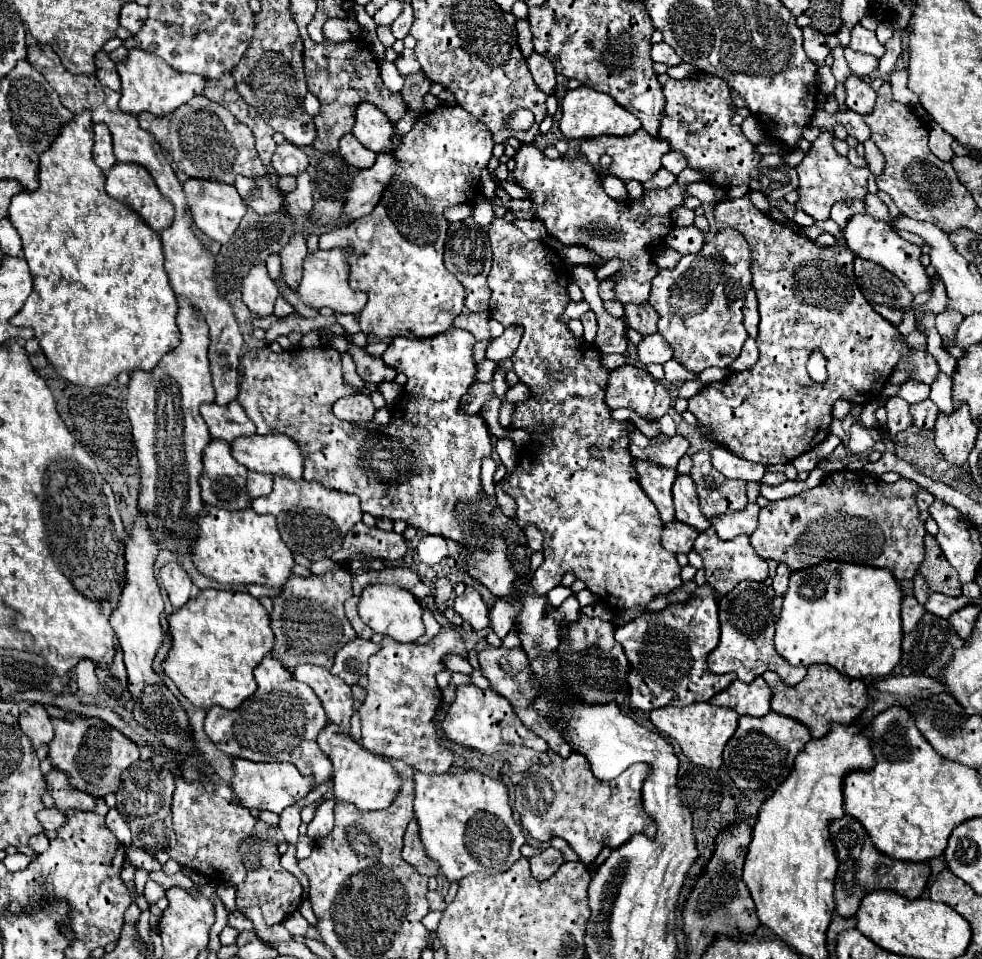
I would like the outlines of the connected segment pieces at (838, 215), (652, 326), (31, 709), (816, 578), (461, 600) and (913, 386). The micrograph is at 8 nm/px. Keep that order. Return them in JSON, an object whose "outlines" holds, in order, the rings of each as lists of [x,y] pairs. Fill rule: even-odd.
{"outlines":[[[[853,201],[853,203],[835,203],[831,209],[831,219],[845,229],[847,221],[857,215],[857,213],[865,213],[865,203],[863,201]]],[[[633,303],[625,305],[625,323],[627,327],[639,331],[643,337],[657,333],[657,311],[647,303],[641,307],[633,307]]],[[[39,703],[27,705],[21,715],[19,715],[19,725],[23,729],[23,733],[31,739],[31,743],[35,747],[47,745],[53,739],[53,727],[51,727],[51,717],[45,711],[45,707],[41,707]]],[[[825,561],[817,567],[791,573],[789,591],[783,597],[781,617],[775,627],[773,643],[777,653],[791,665],[815,665],[825,663],[837,669],[841,675],[869,679],[887,677],[901,659],[901,587],[885,569],[861,567],[841,561]]],[[[467,587],[463,591],[463,595],[459,595],[455,599],[455,613],[471,625],[473,631],[479,631],[479,629],[485,629],[489,627],[489,609],[487,605],[483,603],[481,595],[473,589],[473,587]]],[[[911,379],[911,381],[907,381],[907,383],[901,385],[901,389],[899,389],[899,397],[905,399],[909,405],[913,405],[913,403],[921,403],[921,401],[925,401],[925,399],[929,397],[929,387],[927,387],[925,383],[921,383],[921,381]]]]}

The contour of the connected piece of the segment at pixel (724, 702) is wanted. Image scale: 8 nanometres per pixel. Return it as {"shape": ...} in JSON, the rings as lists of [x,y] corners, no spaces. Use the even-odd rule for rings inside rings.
{"shape":[[[757,677],[753,683],[733,681],[725,691],[717,693],[709,703],[717,707],[729,707],[737,715],[763,717],[769,713],[769,687],[763,677]]]}

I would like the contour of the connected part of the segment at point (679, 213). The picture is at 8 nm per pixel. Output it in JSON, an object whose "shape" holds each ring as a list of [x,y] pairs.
{"shape":[[[684,206],[676,207],[672,212],[672,220],[677,227],[687,227],[694,223],[695,214],[693,210]]]}

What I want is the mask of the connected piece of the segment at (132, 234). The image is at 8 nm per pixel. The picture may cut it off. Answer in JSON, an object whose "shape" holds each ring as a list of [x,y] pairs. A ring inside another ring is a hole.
{"shape":[[[89,111],[75,113],[75,117],[61,127],[59,135],[53,139],[49,149],[43,151],[43,155],[39,155],[39,189],[37,191],[21,191],[21,193],[13,195],[11,207],[9,207],[9,219],[23,241],[23,255],[25,255],[25,261],[27,261],[31,275],[33,275],[33,291],[27,297],[23,309],[15,317],[11,317],[9,323],[17,325],[17,327],[31,327],[35,331],[35,337],[39,339],[43,353],[47,355],[51,365],[57,369],[57,373],[63,379],[67,379],[69,383],[83,385],[83,387],[107,385],[123,371],[125,373],[131,373],[135,369],[151,371],[165,353],[169,353],[171,349],[175,349],[179,345],[179,331],[177,331],[177,323],[175,323],[177,301],[175,301],[173,289],[169,287],[169,277],[165,275],[165,269],[163,269],[165,257],[163,257],[161,239],[151,227],[147,227],[147,223],[137,215],[135,209],[131,209],[129,205],[119,203],[107,195],[105,173],[93,163],[93,157],[91,157],[91,147],[93,147],[91,125],[93,123],[91,123]]]}

